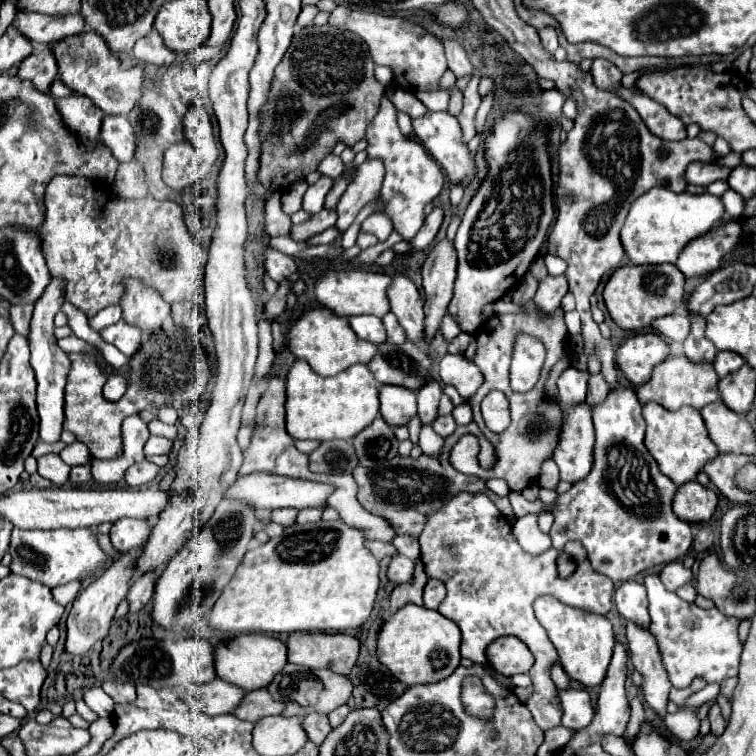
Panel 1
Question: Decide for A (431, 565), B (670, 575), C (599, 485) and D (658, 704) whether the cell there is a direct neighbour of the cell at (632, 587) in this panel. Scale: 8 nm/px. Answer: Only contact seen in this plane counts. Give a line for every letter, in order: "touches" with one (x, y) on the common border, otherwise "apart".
A: touches (612, 598)
B: apart
C: touches (629, 579)
D: touches (637, 625)

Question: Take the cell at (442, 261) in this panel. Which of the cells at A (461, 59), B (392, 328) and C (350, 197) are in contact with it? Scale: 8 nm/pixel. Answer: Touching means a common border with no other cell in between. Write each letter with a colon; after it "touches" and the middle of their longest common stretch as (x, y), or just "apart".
A: apart
B: apart
C: apart

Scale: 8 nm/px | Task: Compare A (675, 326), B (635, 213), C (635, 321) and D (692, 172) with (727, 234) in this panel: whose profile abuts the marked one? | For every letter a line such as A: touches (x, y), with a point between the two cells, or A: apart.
A: apart
B: touches (696, 237)
C: touches (680, 271)
D: apart

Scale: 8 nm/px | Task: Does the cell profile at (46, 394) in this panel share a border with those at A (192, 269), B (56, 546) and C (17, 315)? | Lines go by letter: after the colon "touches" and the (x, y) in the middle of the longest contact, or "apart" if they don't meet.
A: touches (64, 284)
B: apart
C: touches (30, 319)

